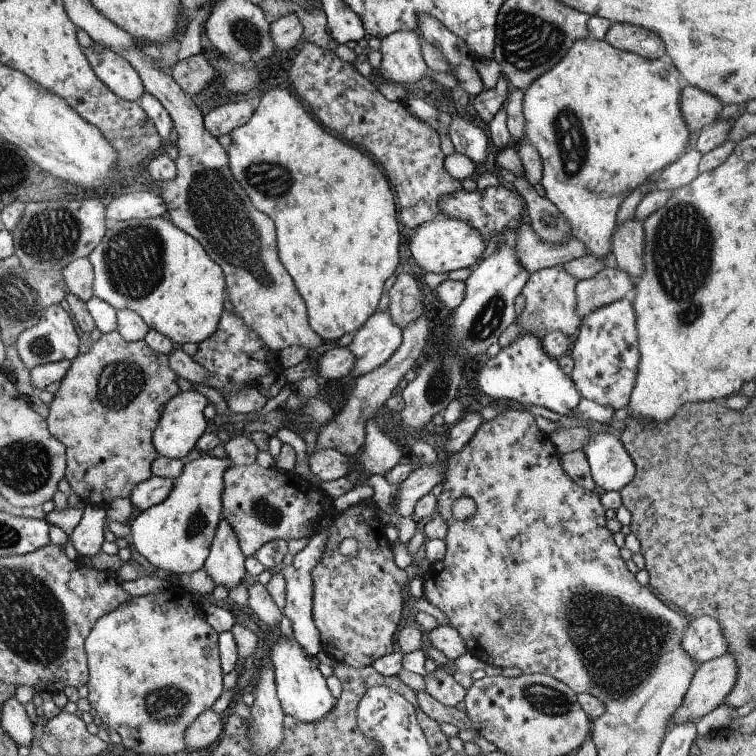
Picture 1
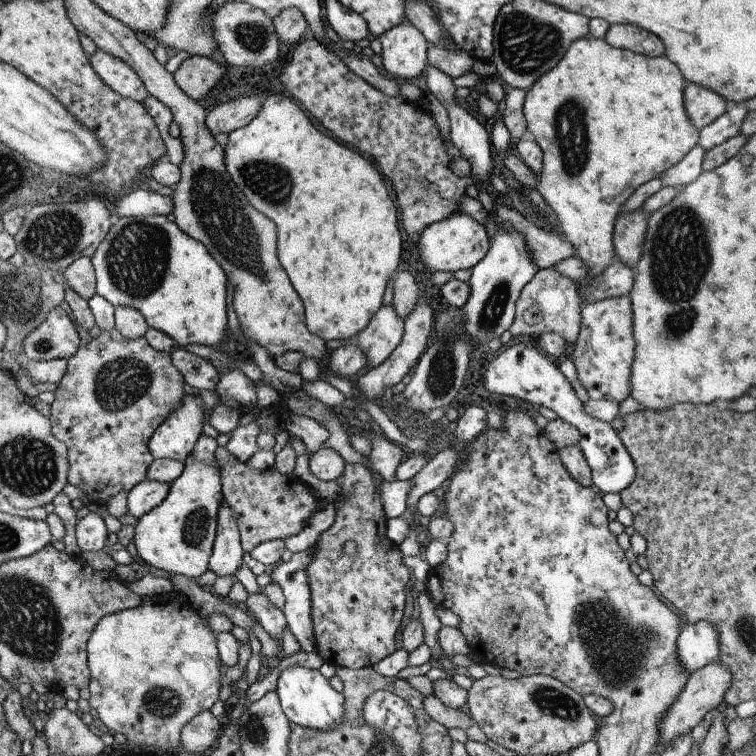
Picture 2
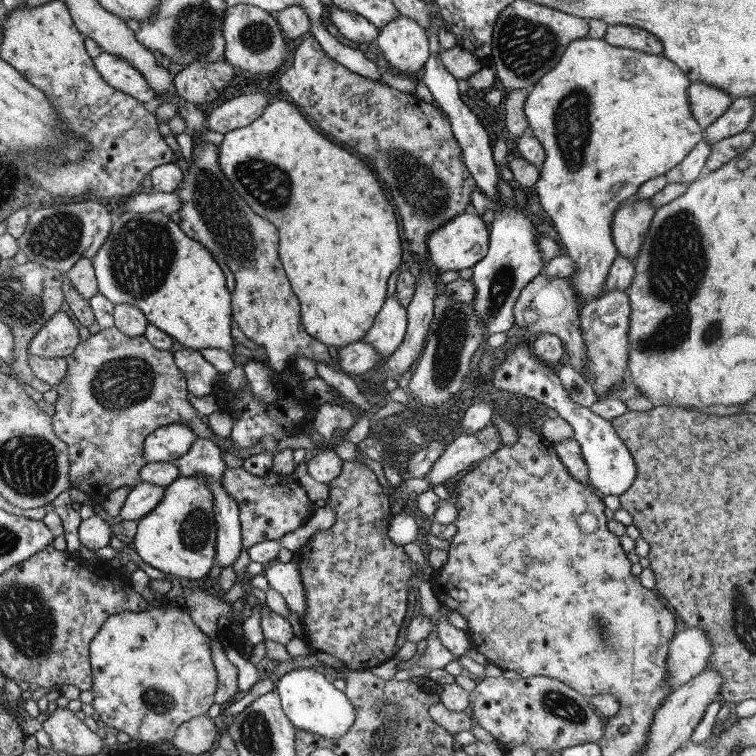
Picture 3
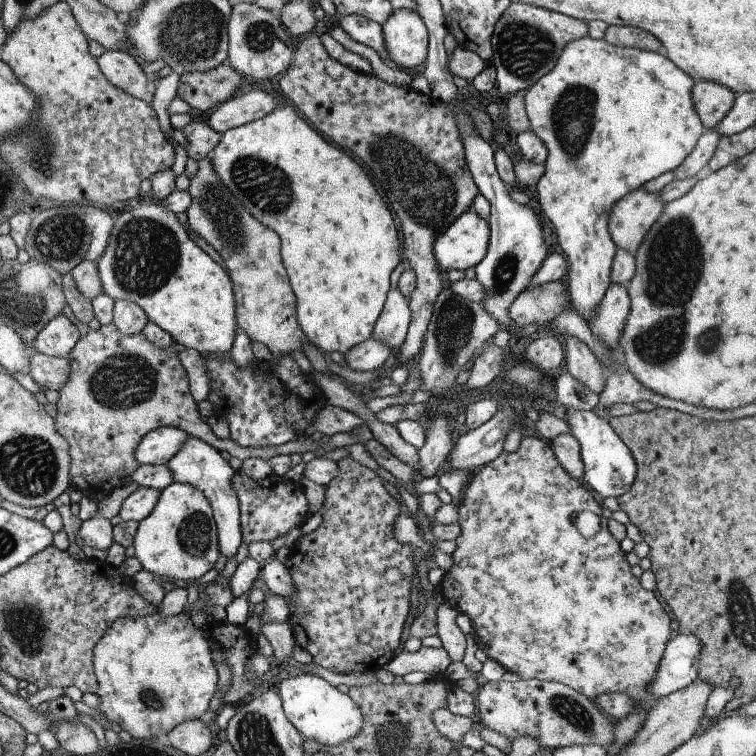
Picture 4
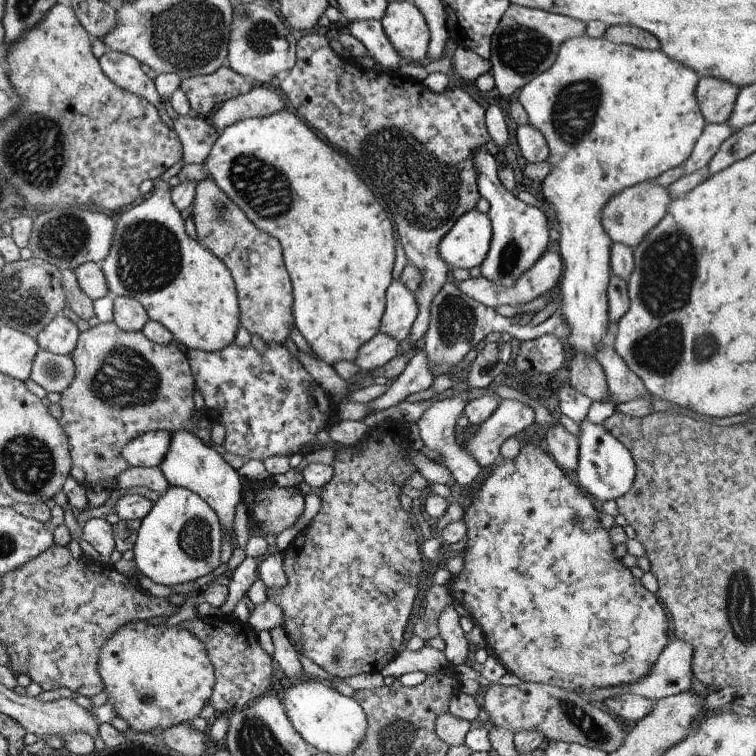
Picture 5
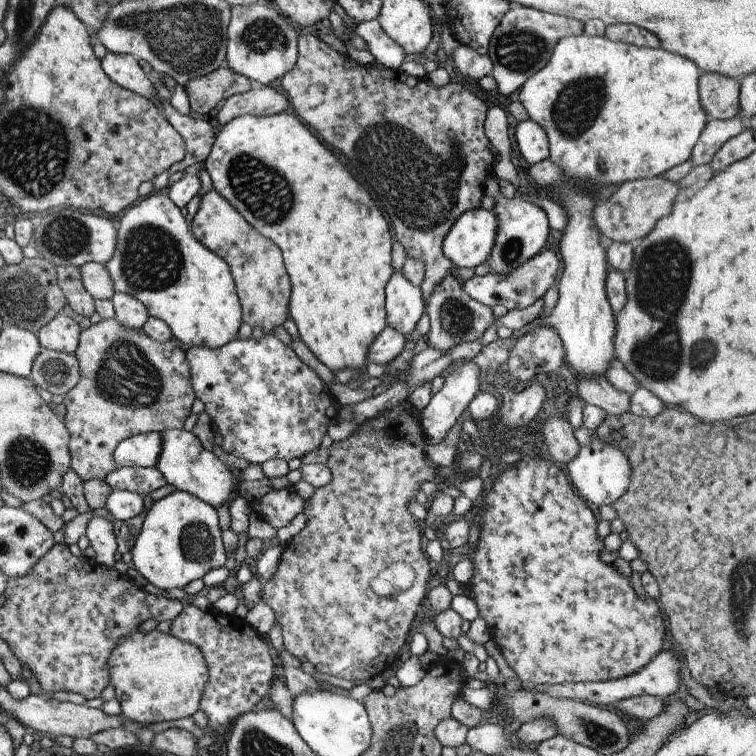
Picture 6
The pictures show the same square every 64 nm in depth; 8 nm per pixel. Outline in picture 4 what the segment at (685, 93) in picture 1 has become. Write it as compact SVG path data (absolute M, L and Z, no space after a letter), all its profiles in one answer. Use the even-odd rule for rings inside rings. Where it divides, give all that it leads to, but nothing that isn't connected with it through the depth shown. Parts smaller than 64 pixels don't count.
M706 80L694 81L690 95L697 118L705 130L721 121L736 99L727 87Z

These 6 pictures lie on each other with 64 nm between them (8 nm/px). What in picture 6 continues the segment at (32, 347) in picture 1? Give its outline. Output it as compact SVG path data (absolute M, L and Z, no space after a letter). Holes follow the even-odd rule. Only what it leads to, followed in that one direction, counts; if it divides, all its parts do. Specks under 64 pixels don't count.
M61 310L35 335L41 349L51 349L69 354L76 349L80 332L81 330L75 321L67 317Z

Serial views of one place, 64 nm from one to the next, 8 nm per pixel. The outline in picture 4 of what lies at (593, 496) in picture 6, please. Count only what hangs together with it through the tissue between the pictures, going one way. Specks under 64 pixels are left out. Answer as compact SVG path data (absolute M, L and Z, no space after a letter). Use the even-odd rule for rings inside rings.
M564 410L564 417L570 427L570 434L578 442L580 459L583 463L582 482L587 484L593 492L601 498L611 496L617 498L629 490L634 481L636 464L631 451L623 441L613 432L606 418L596 415L593 411Z

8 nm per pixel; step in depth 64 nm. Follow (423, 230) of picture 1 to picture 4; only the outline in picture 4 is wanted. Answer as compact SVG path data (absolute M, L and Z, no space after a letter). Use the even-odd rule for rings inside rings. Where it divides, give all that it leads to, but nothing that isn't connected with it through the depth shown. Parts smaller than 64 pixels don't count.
M469 208L432 242L435 262L443 273L475 266L485 256L489 235L488 222Z

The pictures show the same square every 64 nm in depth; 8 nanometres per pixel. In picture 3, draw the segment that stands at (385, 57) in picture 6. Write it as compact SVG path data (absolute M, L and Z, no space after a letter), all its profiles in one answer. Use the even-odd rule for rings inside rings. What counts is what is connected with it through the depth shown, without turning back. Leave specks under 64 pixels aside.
M331 4L326 9L328 20L337 28L337 32L343 41L352 45L362 42L369 43L378 35L378 30L359 14L348 13Z

